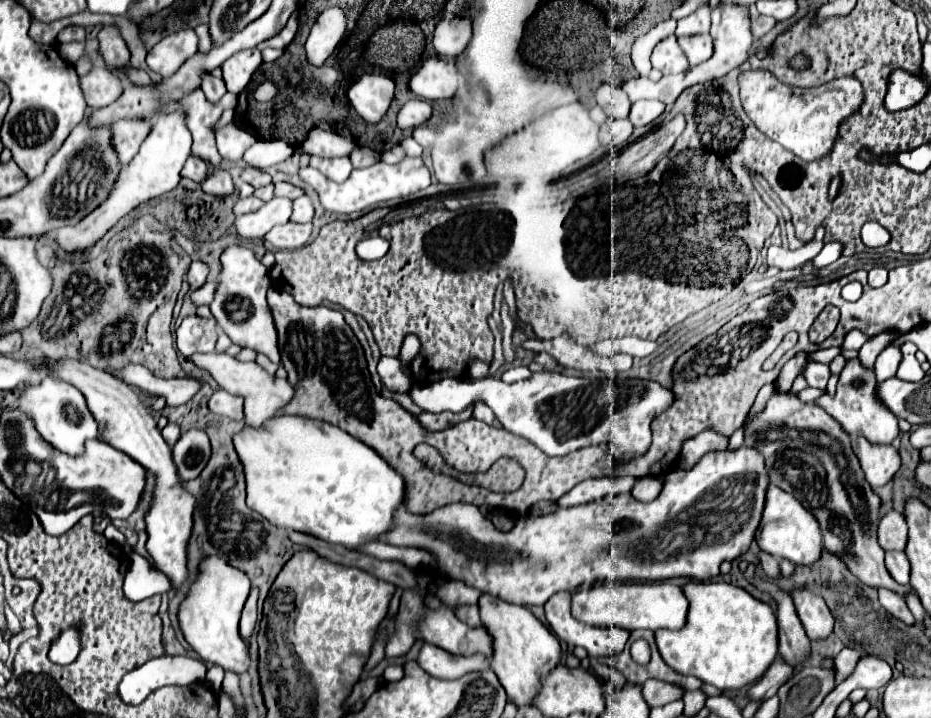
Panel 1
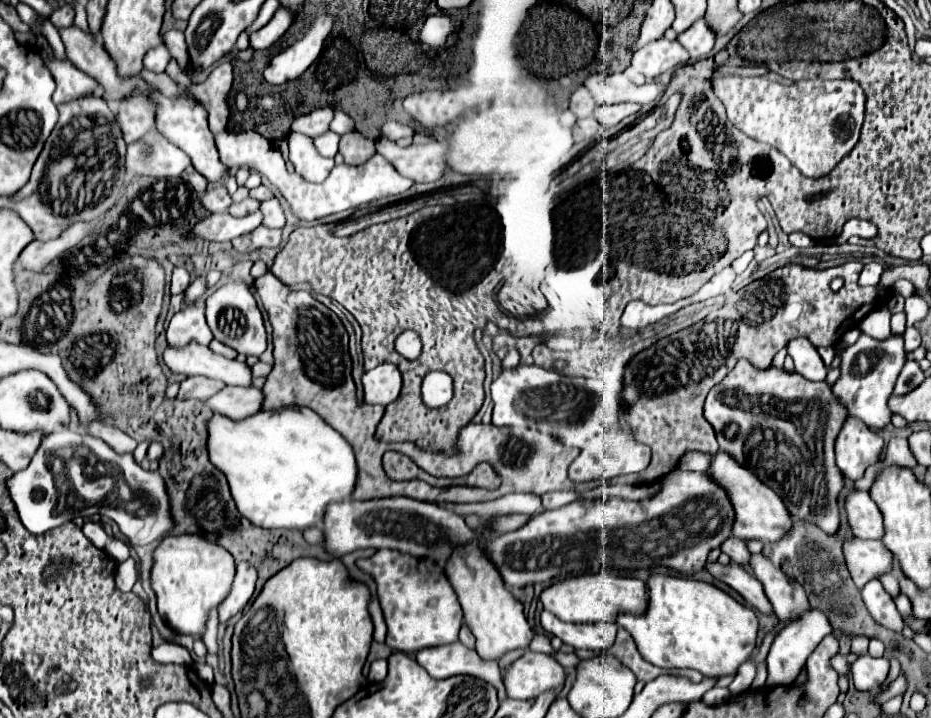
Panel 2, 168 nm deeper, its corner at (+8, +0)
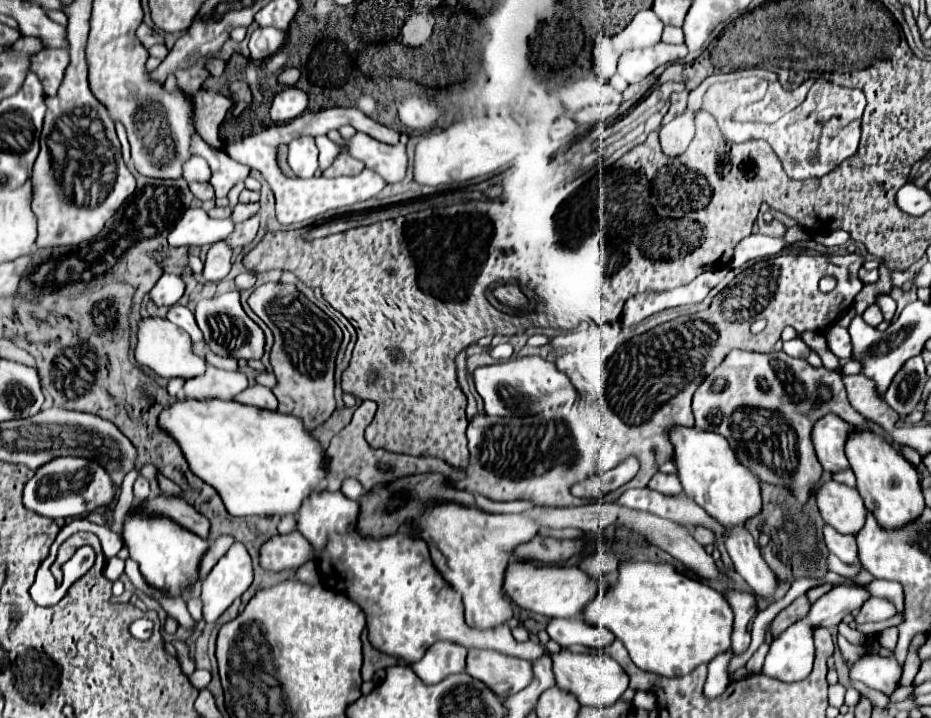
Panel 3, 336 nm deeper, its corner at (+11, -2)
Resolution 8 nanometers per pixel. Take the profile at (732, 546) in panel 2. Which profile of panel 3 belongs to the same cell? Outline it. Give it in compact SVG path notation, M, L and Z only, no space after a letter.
M694 526L692 536L694 536L696 542L700 542L702 546L714 544L714 534L712 534L712 530L708 530L708 528L704 528L704 526Z

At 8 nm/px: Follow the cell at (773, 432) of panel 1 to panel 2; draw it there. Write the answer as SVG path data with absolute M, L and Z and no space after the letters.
M739 360L729 376L709 392L705 400L705 418L713 424L721 450L733 456L741 466L753 470L761 482L773 488L781 500L785 500L791 516L813 522L827 534L837 534L841 514L839 494L845 486L845 478L835 464L835 440L847 416L825 380L811 382L777 368L755 370L747 360Z

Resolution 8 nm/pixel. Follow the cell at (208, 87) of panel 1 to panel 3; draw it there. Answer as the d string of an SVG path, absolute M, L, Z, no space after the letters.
M140 24L138 26L138 30L136 30L136 38L146 46L146 48L150 48L152 44L160 44L160 42L164 42L152 28L148 28L146 24Z

